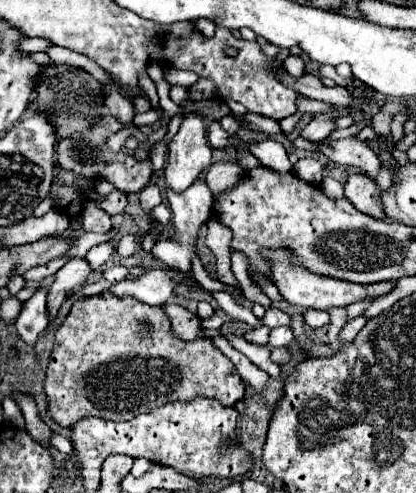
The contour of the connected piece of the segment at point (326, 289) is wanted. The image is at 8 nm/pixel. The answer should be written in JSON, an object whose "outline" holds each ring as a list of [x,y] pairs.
{"outline":[[[263,249],[263,259],[269,263],[271,269],[271,279],[277,285],[279,293],[283,295],[283,299],[287,299],[293,305],[305,307],[305,309],[329,309],[329,307],[343,307],[349,303],[355,303],[359,299],[365,297],[381,297],[387,295],[389,291],[393,291],[393,283],[373,283],[373,285],[355,285],[349,281],[339,281],[335,277],[319,277],[319,273],[311,273],[307,269],[303,269],[291,249]]]}

